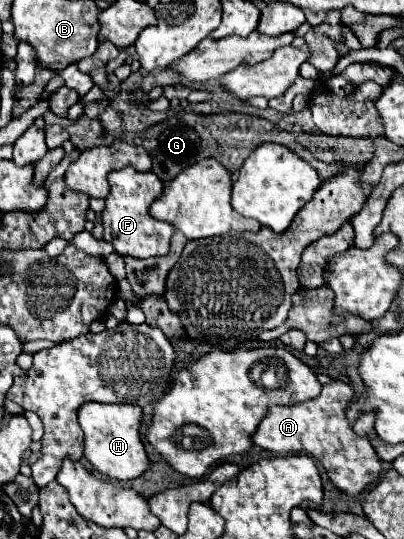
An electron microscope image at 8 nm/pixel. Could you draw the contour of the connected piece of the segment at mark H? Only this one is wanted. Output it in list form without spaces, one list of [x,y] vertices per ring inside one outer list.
[[[87,402],[77,412],[79,412],[79,424],[85,432],[83,454],[97,472],[115,480],[133,480],[133,478],[139,478],[149,468],[149,458],[145,454],[145,448],[139,436],[139,426],[141,426],[139,406]]]

